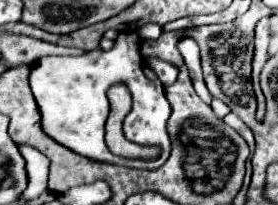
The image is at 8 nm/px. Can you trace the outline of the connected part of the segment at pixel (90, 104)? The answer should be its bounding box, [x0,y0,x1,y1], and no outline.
[29,32,171,170]

